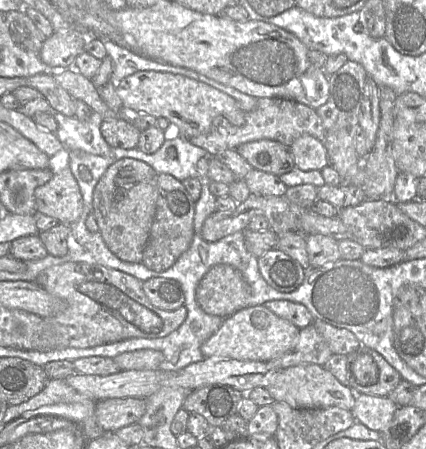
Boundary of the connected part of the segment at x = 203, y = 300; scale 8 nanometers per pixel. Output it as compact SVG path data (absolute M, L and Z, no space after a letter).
M227 264L211 267L196 289L197 303L204 312L222 318L247 308L249 295L241 273Z

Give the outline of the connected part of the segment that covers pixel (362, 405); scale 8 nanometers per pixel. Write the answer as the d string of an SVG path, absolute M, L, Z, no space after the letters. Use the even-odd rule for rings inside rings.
M355 394L355 405L351 412L356 422L381 432L392 421L397 408L398 405L388 396Z

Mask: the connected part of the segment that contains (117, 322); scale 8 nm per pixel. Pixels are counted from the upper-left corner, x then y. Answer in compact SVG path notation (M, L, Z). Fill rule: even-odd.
M66 262L51 266L35 282L66 303L63 313L43 317L46 324L38 338L42 351L92 348L130 338L161 338L179 328L187 317L185 306L171 311L159 309L147 299L141 280L100 264Z

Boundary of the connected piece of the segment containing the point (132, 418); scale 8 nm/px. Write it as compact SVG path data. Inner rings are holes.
M110 398L96 402L95 419L102 429L115 432L138 422L146 410L146 398Z

